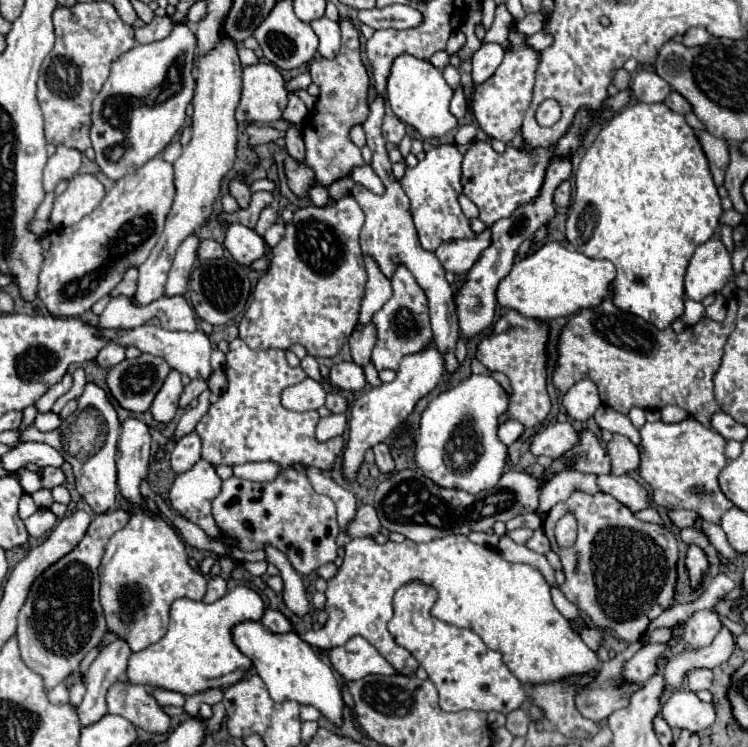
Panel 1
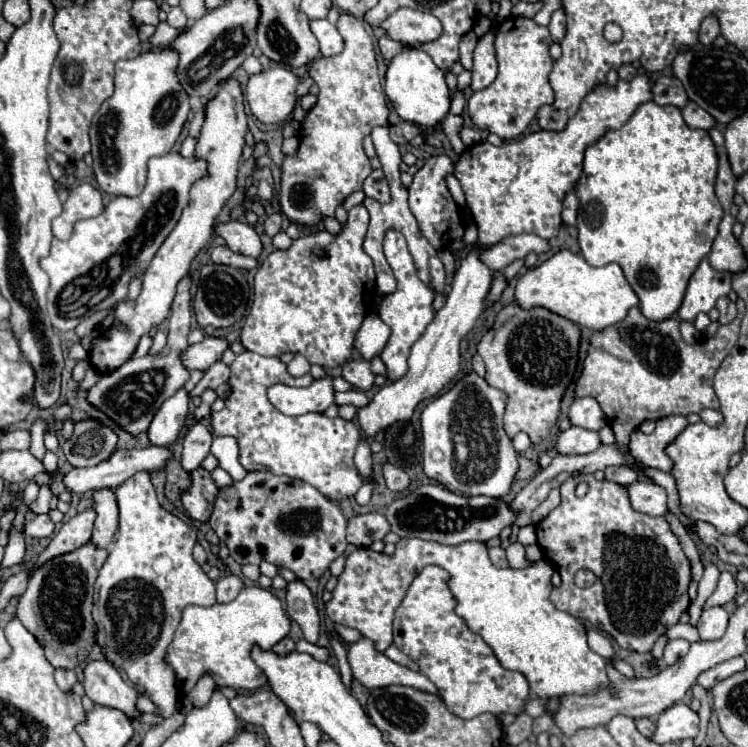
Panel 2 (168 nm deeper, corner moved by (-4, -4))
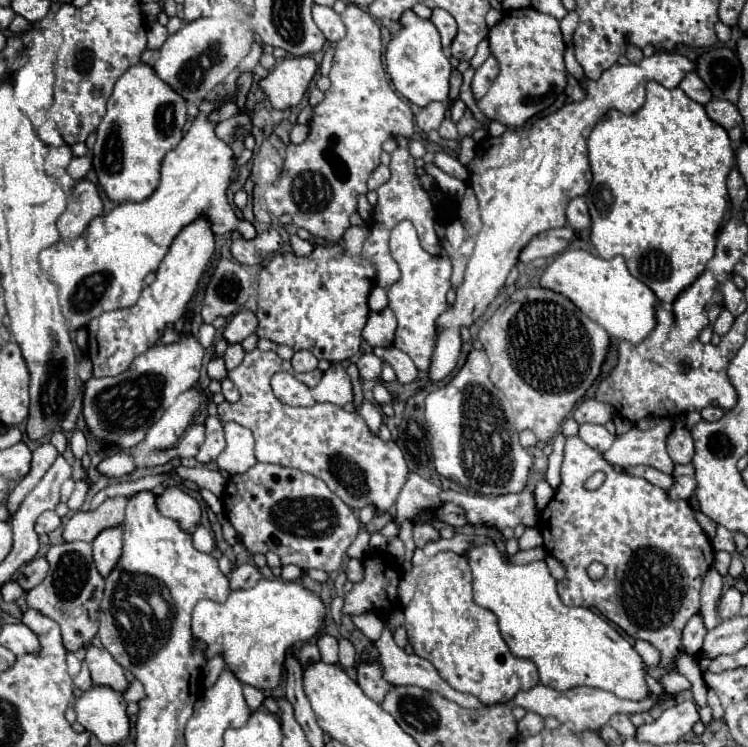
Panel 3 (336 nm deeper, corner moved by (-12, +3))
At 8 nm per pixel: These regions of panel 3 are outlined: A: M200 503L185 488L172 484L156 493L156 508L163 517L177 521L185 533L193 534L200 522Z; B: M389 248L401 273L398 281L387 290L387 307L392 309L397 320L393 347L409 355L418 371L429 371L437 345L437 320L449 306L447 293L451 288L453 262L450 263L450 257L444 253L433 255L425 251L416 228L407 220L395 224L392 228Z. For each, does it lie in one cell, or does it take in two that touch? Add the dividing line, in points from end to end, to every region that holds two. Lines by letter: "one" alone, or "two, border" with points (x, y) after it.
A: one
B: one

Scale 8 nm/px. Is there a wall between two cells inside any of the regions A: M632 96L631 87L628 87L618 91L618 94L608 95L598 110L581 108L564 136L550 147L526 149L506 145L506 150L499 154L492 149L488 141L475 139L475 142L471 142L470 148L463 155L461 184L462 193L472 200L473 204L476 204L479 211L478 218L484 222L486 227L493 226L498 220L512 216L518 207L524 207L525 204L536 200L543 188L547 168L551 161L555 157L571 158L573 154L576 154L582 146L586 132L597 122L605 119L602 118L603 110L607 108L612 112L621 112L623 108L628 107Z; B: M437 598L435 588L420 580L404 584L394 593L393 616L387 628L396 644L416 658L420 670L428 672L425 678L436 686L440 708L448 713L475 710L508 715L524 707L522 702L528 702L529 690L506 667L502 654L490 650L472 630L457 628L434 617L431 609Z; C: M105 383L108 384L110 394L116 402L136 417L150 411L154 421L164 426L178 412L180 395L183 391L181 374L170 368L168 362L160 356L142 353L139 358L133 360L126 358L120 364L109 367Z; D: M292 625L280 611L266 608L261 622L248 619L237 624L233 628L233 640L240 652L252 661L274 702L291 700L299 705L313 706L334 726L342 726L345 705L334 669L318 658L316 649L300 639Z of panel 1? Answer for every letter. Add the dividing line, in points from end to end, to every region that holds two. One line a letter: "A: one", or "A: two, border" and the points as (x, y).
A: one
B: one
C: two, border (172, 370), (167, 374), (163, 384), (153, 397), (149, 410)
D: two, border (260, 623), (272, 633), (278, 634), (292, 631)

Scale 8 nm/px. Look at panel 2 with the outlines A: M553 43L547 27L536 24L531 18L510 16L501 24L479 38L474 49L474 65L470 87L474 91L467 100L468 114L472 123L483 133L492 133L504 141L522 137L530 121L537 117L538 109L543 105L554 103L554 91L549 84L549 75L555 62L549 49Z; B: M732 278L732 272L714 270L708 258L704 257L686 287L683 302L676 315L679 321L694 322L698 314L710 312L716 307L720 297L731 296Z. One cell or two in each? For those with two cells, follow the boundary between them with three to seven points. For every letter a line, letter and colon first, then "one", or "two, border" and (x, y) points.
A: two, border (495, 30), (493, 43), (497, 60), (496, 77), (486, 87), (474, 92)
B: one

